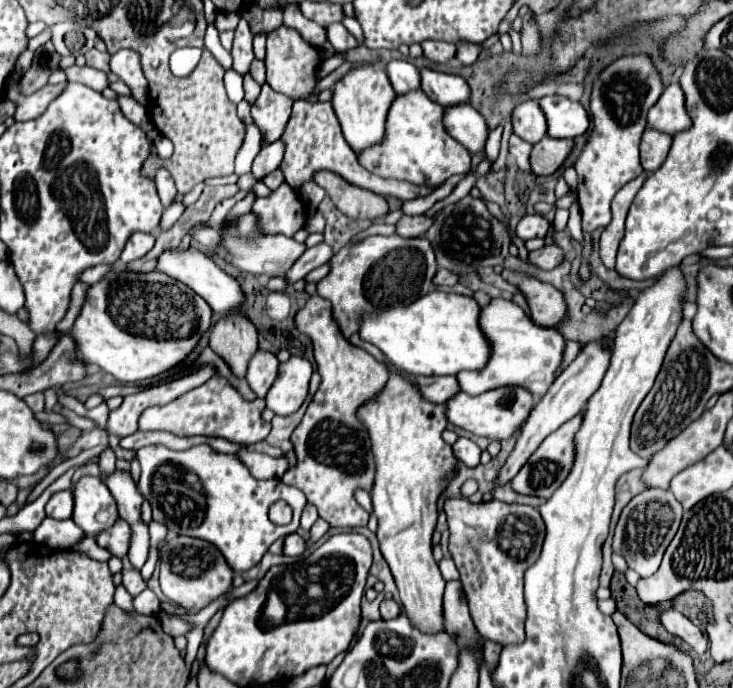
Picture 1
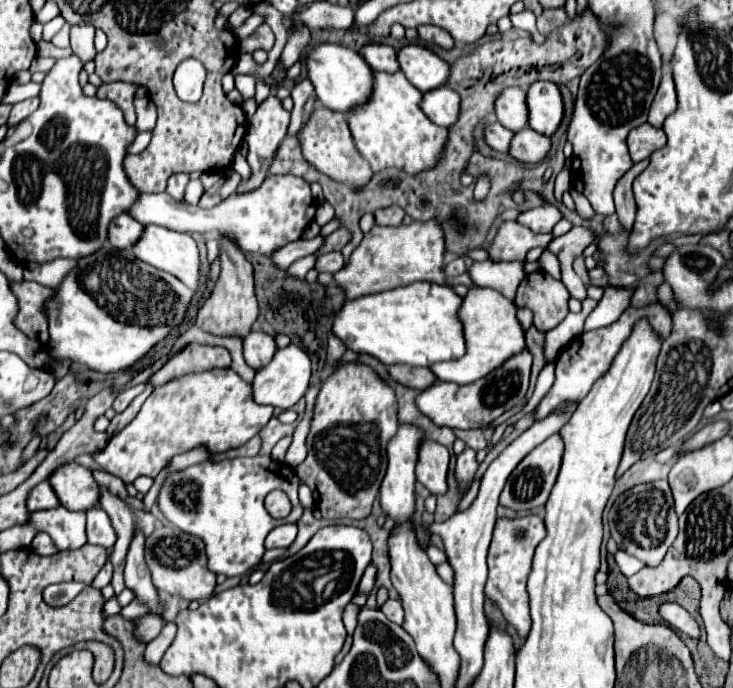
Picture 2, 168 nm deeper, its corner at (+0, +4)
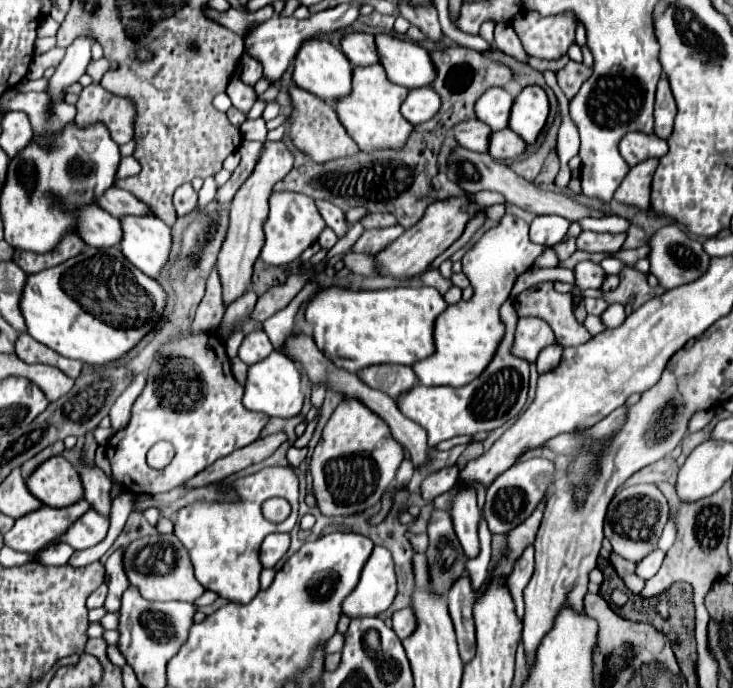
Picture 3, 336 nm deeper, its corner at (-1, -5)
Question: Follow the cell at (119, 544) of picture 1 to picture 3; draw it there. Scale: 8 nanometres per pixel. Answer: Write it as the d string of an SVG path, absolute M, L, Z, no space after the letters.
M89 509L79 521L69 527L69 531L59 541L69 543L73 549L89 549L107 537L107 529L109 521L97 511Z

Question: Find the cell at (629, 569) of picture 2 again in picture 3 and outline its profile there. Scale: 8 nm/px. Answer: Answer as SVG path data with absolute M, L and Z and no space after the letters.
M655 549L651 555L647 555L641 563L637 563L637 569L635 569L635 575L641 577L641 579L651 579L659 567L661 567L661 561L663 561L663 555L659 549Z

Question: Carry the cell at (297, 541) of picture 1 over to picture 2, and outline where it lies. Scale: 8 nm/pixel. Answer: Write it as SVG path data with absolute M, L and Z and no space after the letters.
M282 524L282 526L276 526L268 536L266 536L266 542L264 546L270 550L270 548L288 548L296 538L296 524Z

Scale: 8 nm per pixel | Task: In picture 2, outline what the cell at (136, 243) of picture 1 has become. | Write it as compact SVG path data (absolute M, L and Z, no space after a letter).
M120 214L108 226L108 242L114 248L132 248L138 240L138 234L142 234L142 224L134 222L134 218L128 214Z

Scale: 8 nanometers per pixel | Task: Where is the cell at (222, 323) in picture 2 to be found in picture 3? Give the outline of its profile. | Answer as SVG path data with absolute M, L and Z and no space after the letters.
M265 141L263 151L259 155L259 161L255 165L255 171L247 177L247 181L239 187L231 201L231 213L229 213L229 227L225 241L219 251L217 269L223 285L223 305L229 307L235 299L245 295L251 285L253 277L253 263L259 257L259 251L263 247L263 221L267 219L269 211L269 195L273 191L273 185L281 181L293 167L293 155L287 151L283 141Z

